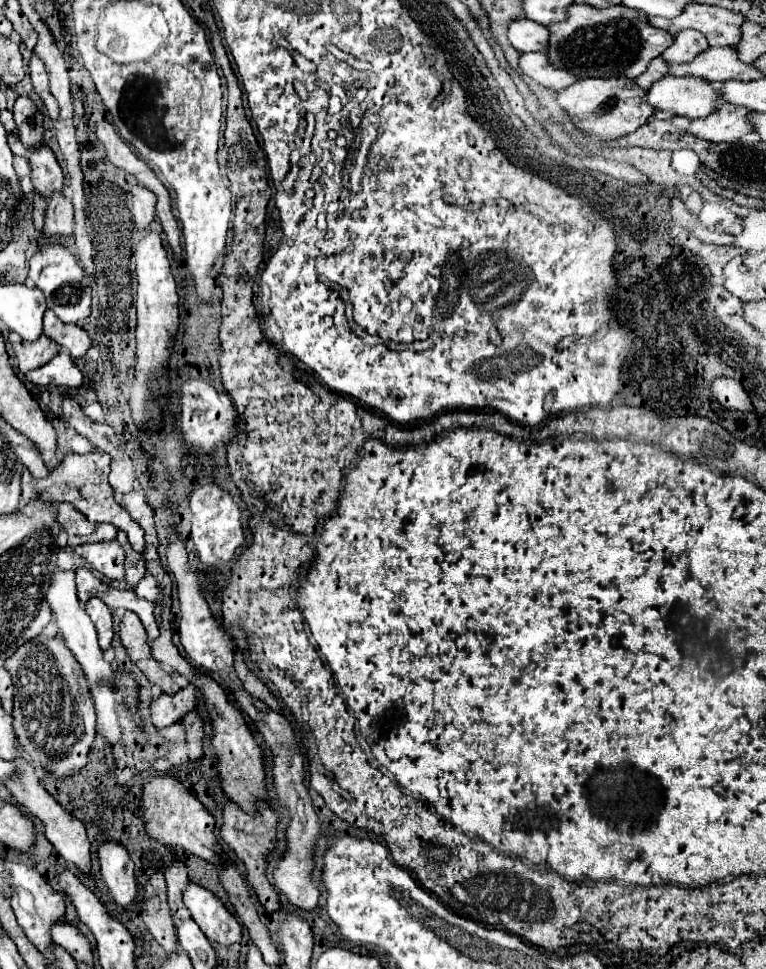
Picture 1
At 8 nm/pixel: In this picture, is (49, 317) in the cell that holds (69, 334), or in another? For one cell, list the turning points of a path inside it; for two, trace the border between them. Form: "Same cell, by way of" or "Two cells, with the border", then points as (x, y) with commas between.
Same cell, by way of (49, 330)

